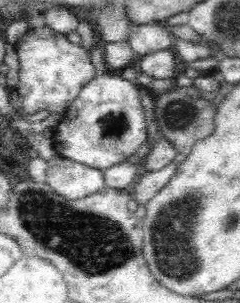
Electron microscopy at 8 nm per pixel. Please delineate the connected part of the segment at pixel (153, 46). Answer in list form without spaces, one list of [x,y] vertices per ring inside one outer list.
[[[163,23],[135,24],[130,28],[131,50],[135,54],[146,54],[172,49],[175,40]]]

